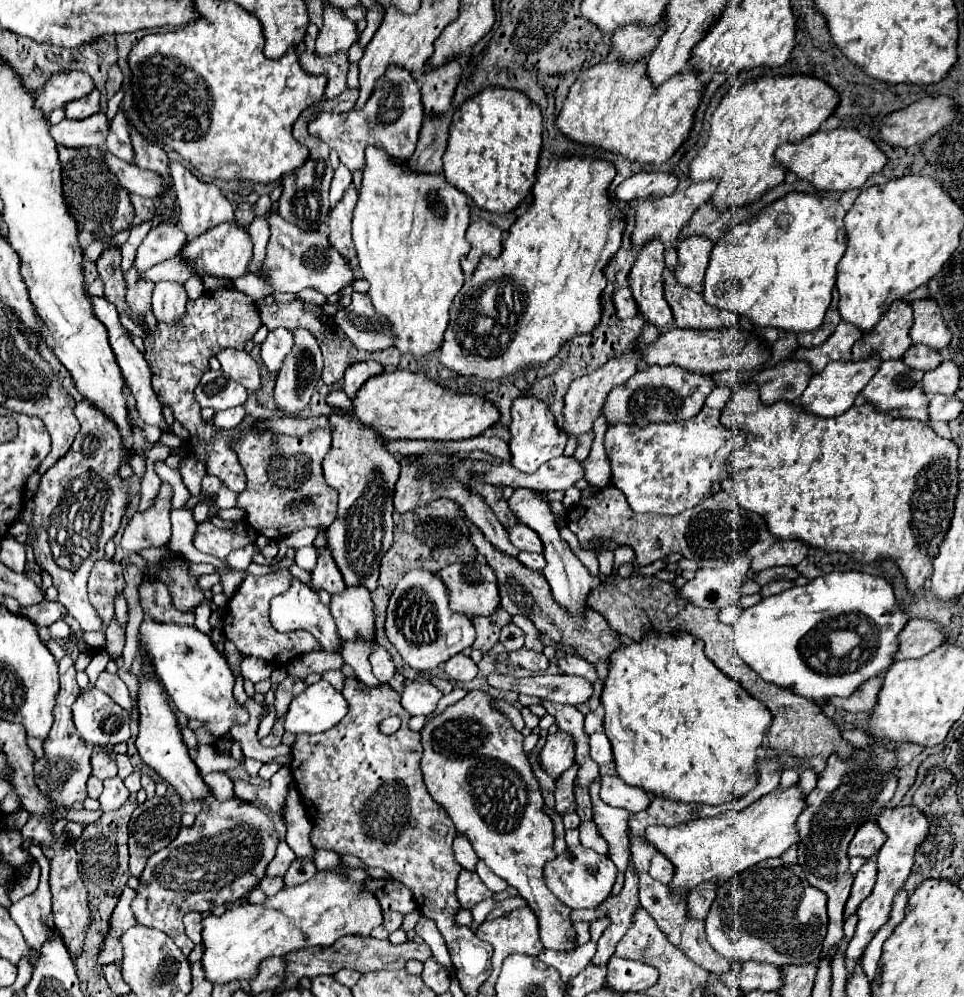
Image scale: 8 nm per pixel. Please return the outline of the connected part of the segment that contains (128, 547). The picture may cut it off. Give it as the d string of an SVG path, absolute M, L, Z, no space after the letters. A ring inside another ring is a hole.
M163 483L155 505L143 513L141 511L135 513L135 517L129 521L127 529L121 537L121 543L119 543L125 552L124 566L128 565L128 556L131 554L138 554L149 547L167 547L169 545L171 497L173 497L173 489L167 483Z

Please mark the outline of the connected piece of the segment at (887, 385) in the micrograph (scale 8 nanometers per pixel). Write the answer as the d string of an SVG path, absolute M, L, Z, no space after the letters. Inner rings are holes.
M901 359L883 361L877 375L863 389L863 395L883 413L891 411L895 417L907 417L907 419L917 419L921 423L929 423L929 411L927 411L929 401L923 393L923 371L907 367Z

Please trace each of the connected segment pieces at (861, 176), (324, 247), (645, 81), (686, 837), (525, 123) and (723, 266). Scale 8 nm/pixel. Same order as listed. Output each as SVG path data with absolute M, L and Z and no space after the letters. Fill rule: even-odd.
M851 127L817 131L801 141L783 143L777 149L777 159L799 179L809 181L813 187L823 191L851 191L855 187L863 187L867 179L887 163L887 157L877 143Z
M275 211L269 217L271 225L271 239L267 245L267 257L261 267L261 277L281 293L299 293L303 289L315 289L325 297L341 291L347 285L355 283L355 271L351 269L349 261L333 249L325 233L319 231L301 231L297 225L289 225L285 219L279 217Z
M605 59L593 67L589 67L571 87L569 97L557 117L557 127L563 135L573 141L595 145L605 151L615 151L629 161L641 163L663 163L667 161L689 137L695 121L695 109L699 107L701 95L705 85L701 83L699 75L689 69L683 71L659 87L653 87L651 79L647 77L647 59L639 61L623 61L623 59Z
M793 785L789 789L775 789L743 811L729 811L717 817L689 821L673 829L653 827L649 829L647 839L675 865L677 875L673 877L671 887L677 893L681 889L689 891L701 881L713 879L717 883L725 883L735 873L763 859L781 857L791 845L801 841L795 823L805 807L807 801L801 793L801 787Z
M485 89L455 113L443 155L447 183L465 191L479 209L509 213L525 205L535 185L543 117L539 105L513 89Z
M787 193L785 197L767 205L761 213L735 225L721 241L711 249L709 267L703 279L703 295L709 305L741 313L741 327L753 331L755 325L777 327L787 331L813 331L823 323L825 311L831 301L831 291L837 279L837 263L841 261L847 245L847 233L843 227L845 209L833 197L811 193Z

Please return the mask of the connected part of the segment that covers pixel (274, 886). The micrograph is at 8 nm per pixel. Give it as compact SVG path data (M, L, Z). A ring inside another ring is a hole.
M267 877L259 883L259 887L265 891L265 895L269 897L271 893L277 893L283 889L283 877Z

